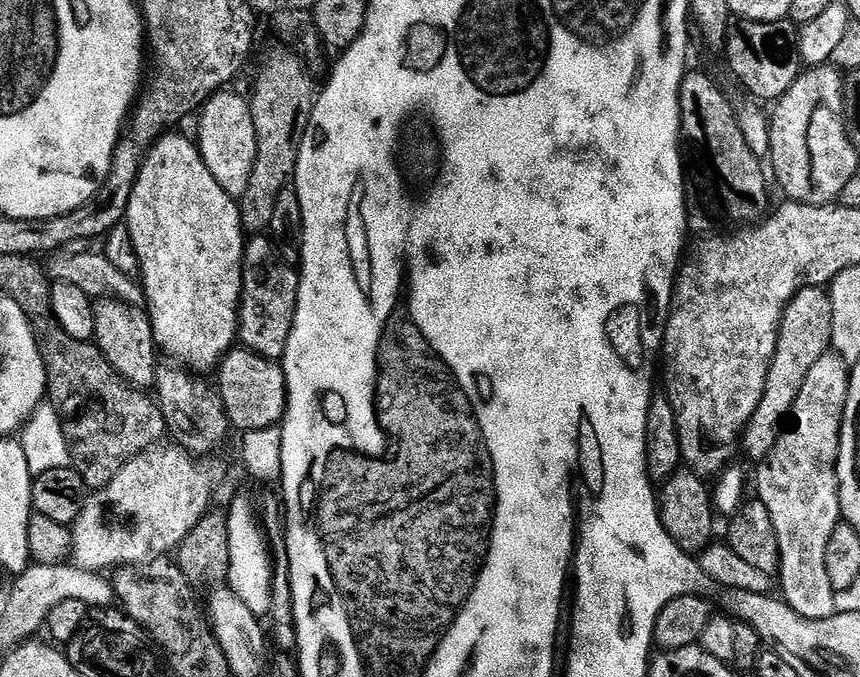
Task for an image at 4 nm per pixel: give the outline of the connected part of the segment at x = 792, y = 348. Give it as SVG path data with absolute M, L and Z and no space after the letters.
M823 287L803 288L785 306L784 317L780 319L780 333L776 339L776 347L780 350L788 348L792 356L784 356L784 352L780 350L774 354L762 402L756 407L751 422L742 434L742 445L744 444L745 450L748 451L749 458L756 460L755 462L763 462L772 453L776 438L782 431L782 425L792 415L792 408L796 405L796 399L802 390L802 382L806 382L806 374L810 374L810 369L814 367L814 362L818 358L829 355L832 343L831 324L831 298Z

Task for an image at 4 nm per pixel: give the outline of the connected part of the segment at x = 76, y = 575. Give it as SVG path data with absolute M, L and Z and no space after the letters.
M61 562L56 565L40 565L38 563L33 563L25 572L19 573L19 575L15 577L15 580L16 585L13 586L12 590L10 589L10 593L8 594L8 604L14 604L14 616L16 616L16 618L22 618L22 622L38 622L38 620L41 620L42 623L47 625L50 610L54 610L54 606L62 606L62 602L70 602L71 600L77 600L78 602L82 602L83 604L88 605L89 609L96 610L96 608L106 607L107 604L111 602L112 598L114 599L114 584L113 581L109 579L107 575L99 574L96 572L88 572L86 571L86 569L75 567L68 562Z

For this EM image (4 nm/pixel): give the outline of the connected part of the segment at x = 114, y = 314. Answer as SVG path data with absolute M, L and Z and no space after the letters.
M102 296L92 305L94 310L94 343L101 354L114 366L119 376L141 390L148 390L157 383L158 349L152 337L152 321L138 314L137 309L112 296Z

